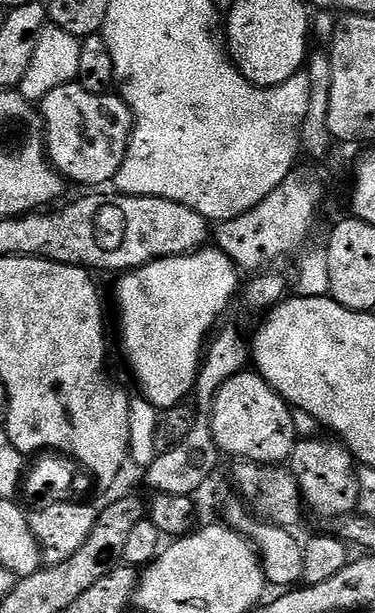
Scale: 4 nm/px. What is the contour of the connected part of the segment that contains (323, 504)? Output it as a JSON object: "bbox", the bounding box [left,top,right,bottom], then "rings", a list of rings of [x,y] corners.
{"bbox":[291,438,358,522],"rings":[[[301,438],[293,448],[291,471],[301,487],[301,498],[325,520],[336,522],[358,511],[358,465],[348,448],[336,438]]]}

